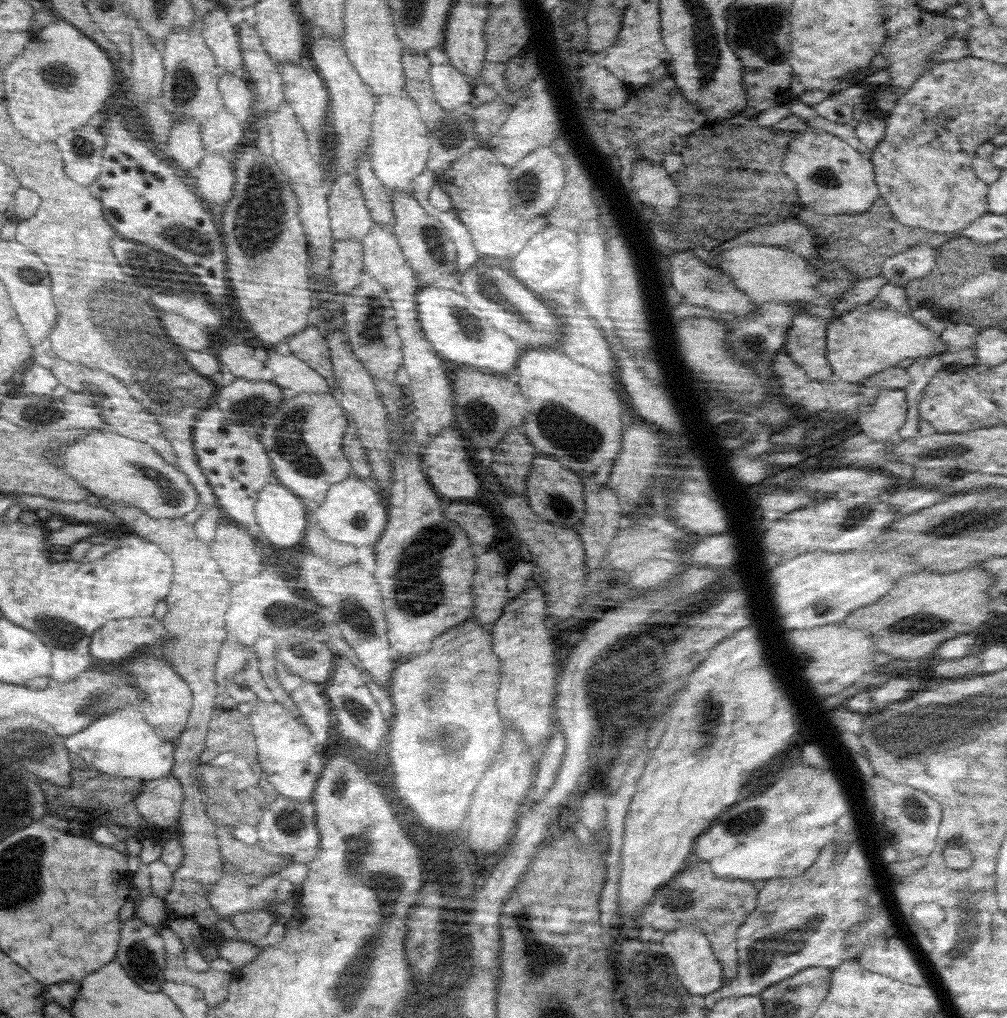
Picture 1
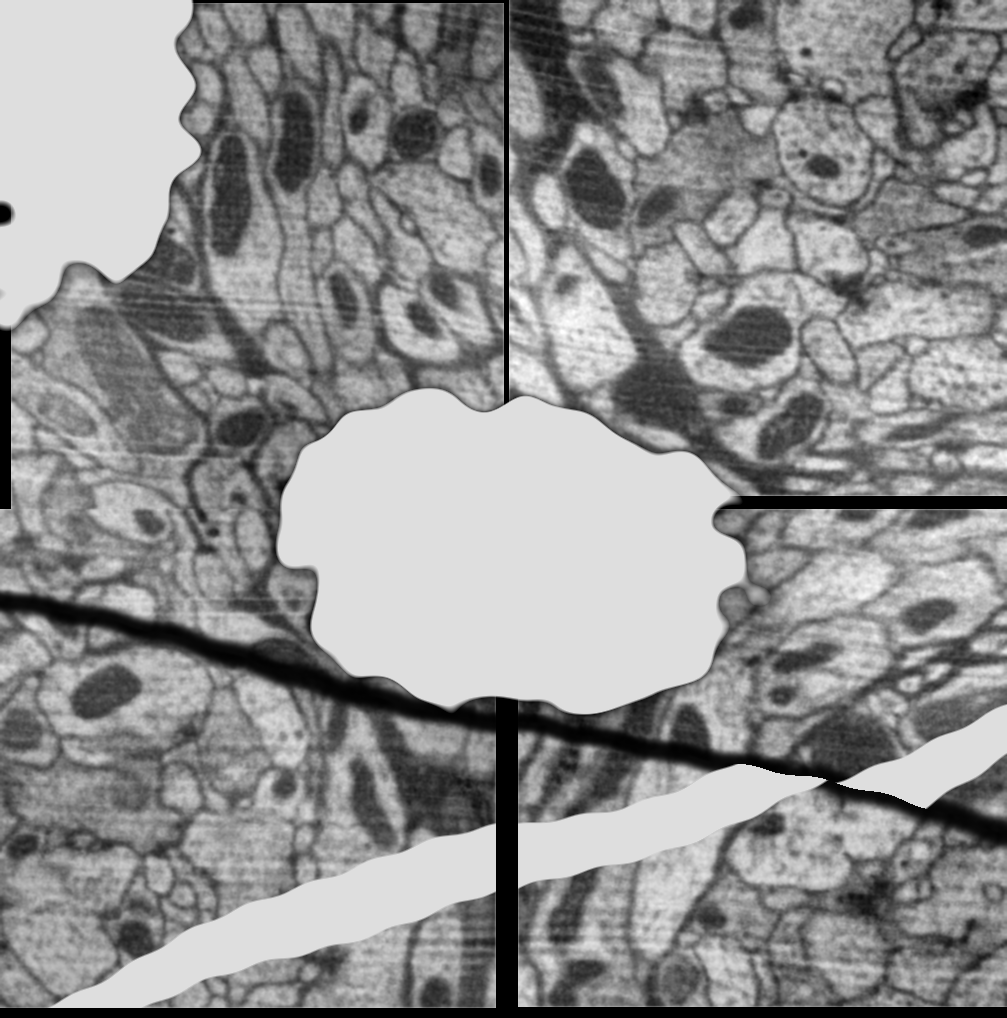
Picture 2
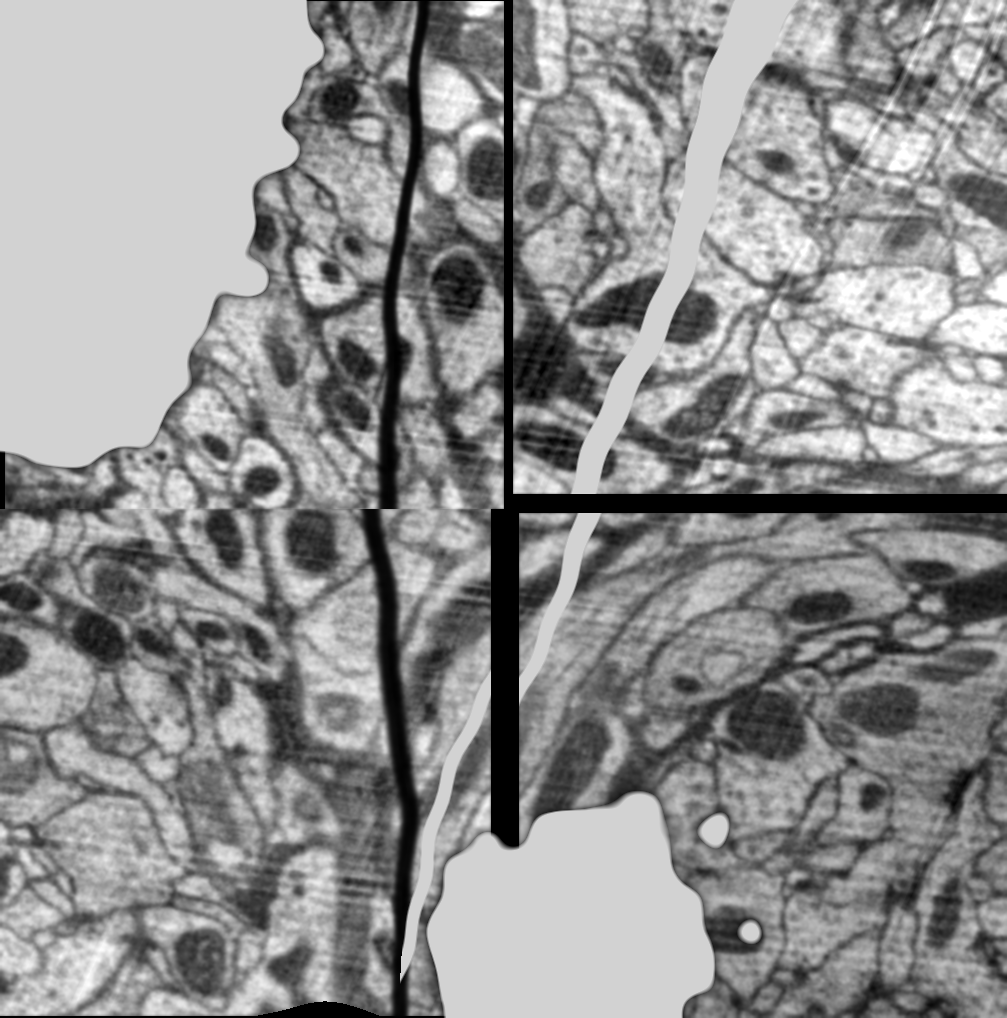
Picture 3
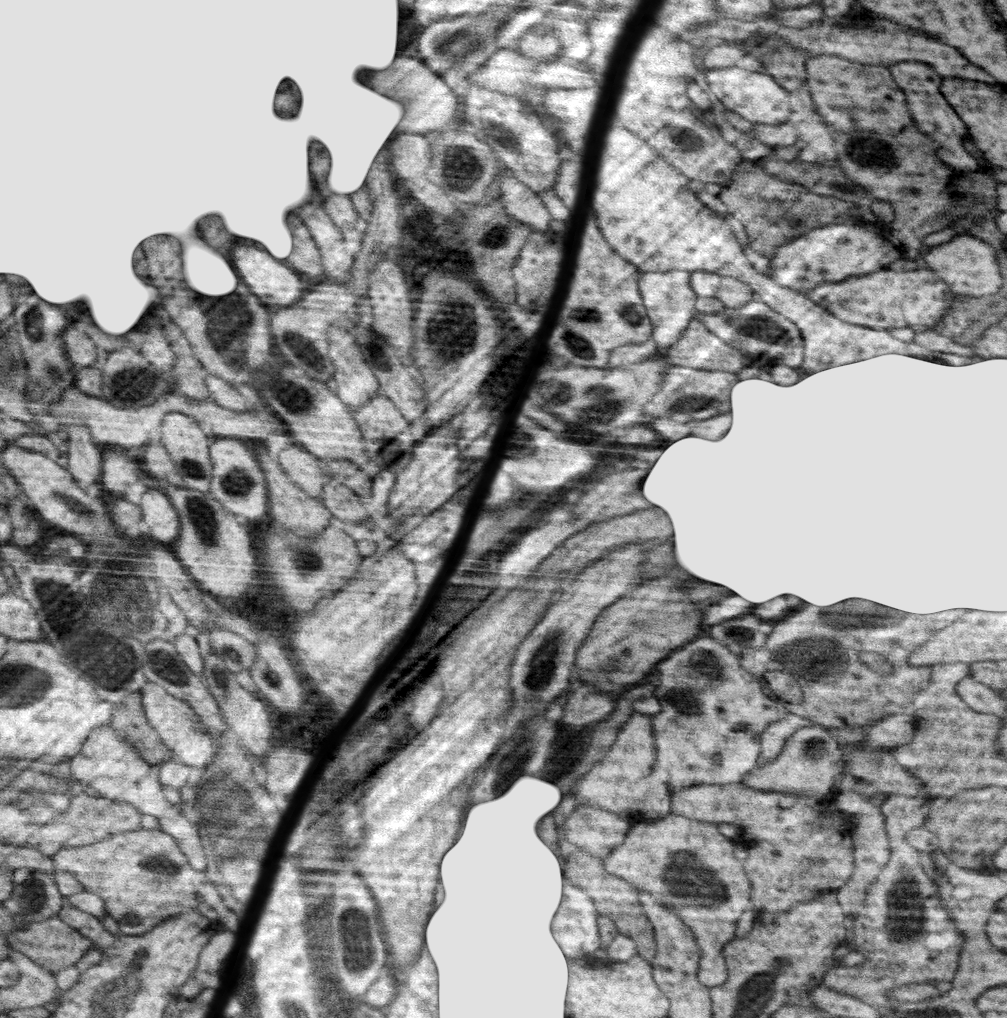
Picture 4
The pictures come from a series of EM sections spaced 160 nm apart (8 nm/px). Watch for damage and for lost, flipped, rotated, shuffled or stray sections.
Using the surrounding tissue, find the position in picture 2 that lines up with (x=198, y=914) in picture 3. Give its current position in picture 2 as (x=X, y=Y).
(x=342, y=992)

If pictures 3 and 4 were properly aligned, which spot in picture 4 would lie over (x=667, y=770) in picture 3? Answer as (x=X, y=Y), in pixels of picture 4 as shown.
(x=615, y=730)

